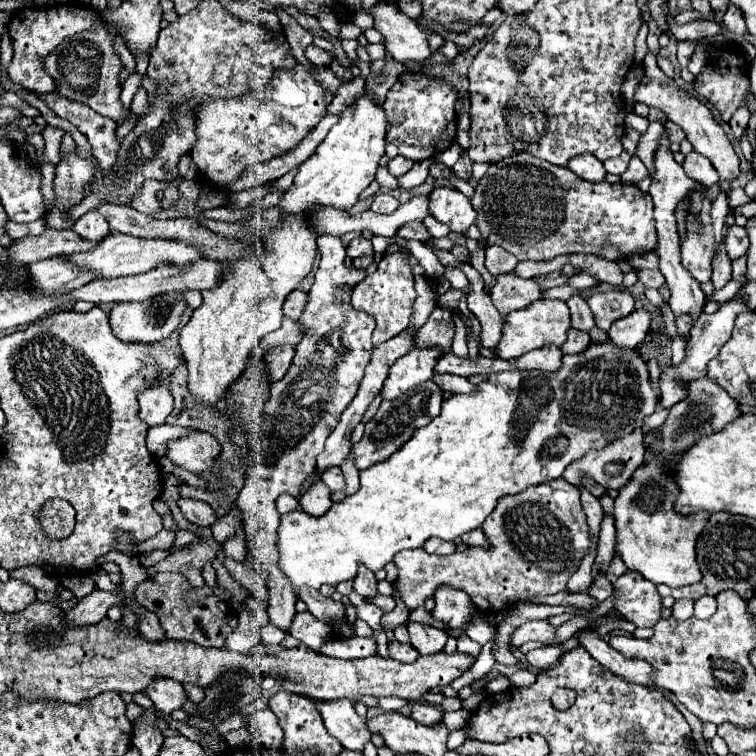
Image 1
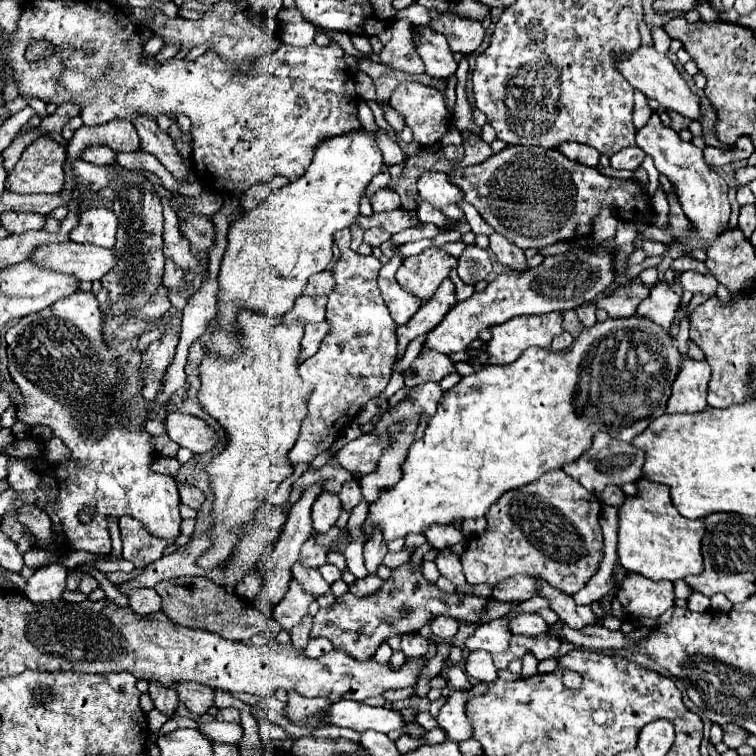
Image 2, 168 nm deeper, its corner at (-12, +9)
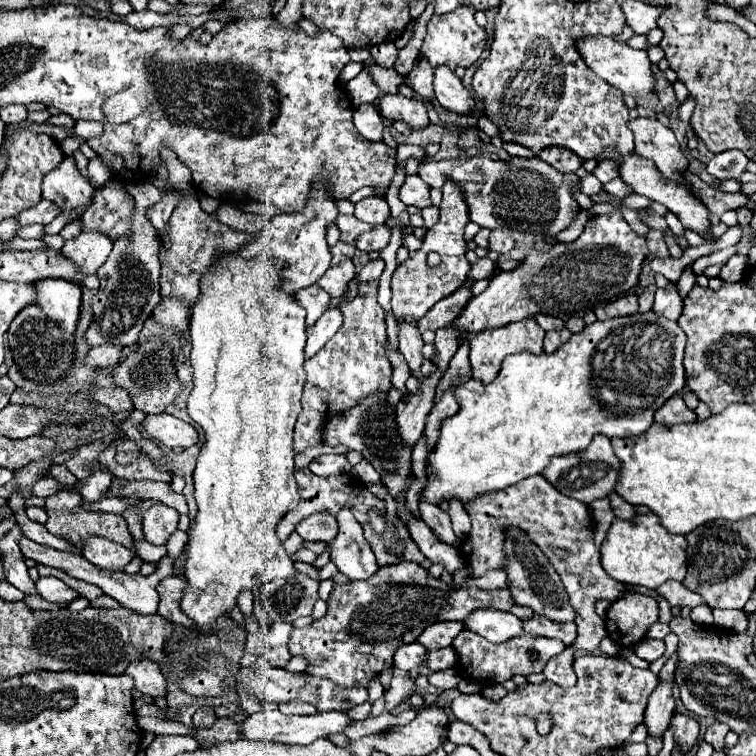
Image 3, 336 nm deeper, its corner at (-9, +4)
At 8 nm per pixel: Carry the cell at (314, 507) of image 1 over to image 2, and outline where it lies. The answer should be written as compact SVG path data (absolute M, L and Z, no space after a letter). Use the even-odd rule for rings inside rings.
M322 492L312 506L312 528L314 528L314 532L318 532L318 534L328 532L336 524L340 510L342 510L340 498L336 494Z

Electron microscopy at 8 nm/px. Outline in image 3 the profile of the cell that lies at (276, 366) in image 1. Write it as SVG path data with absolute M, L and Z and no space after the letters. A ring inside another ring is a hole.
M337 309L325 311L325 315L321 315L321 319L313 327L307 327L305 355L307 357L317 355L317 351L325 347L325 343L337 333L339 327L341 327L341 311Z

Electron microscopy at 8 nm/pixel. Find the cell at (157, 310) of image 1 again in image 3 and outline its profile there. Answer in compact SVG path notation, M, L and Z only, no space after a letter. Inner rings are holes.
M115 343L95 345L87 353L85 363L89 367L115 367L121 359L121 351L123 351L123 345L115 345Z

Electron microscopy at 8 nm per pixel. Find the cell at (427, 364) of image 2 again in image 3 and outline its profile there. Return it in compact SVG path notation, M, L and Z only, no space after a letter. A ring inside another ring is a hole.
M399 321L401 331L399 331L399 351L403 353L405 361L413 371L419 371L423 365L423 339L417 329L417 323L403 323Z

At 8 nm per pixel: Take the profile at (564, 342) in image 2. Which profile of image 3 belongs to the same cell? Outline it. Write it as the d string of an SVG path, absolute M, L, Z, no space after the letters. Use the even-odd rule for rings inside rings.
M569 329L549 331L549 333L545 335L545 353L553 353L553 351L557 351L569 337L571 337L571 331L569 331Z

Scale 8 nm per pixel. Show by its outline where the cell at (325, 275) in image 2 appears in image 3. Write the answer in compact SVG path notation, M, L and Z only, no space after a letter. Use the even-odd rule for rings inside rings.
M345 259L339 265L329 267L329 271L325 271L325 275L321 277L321 281L317 281L317 285L325 289L329 297L341 297L347 289L347 283L353 277L355 277L355 265L351 259Z

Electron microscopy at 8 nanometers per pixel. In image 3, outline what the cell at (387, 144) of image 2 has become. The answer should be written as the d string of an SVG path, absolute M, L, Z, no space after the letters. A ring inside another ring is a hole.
M365 103L365 105L357 105L353 109L353 121L355 121L355 127L357 131L369 139L369 141L375 141L375 143L381 143L383 141L383 123L381 123L381 117L375 109L373 103Z

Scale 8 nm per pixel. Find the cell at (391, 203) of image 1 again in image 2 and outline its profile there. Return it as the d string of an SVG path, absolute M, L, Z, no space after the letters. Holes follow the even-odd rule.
M384 188L384 190L376 192L376 194L370 198L370 204L372 204L372 210L374 210L374 212L396 210L396 208L400 208L400 196L398 196L398 192L394 192L394 190L390 190L390 188Z

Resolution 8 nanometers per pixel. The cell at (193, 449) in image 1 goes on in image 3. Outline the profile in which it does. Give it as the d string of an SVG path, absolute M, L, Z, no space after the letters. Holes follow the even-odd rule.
M159 413L159 415L147 415L143 421L145 429L151 433L153 439L157 439L161 445L173 449L173 447L191 447L199 441L199 433L195 431L193 425L169 415L169 413Z

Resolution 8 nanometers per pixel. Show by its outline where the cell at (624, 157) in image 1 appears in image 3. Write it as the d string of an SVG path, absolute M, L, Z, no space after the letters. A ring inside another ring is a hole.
M611 159L601 161L601 163L595 167L593 175L595 175L601 183L609 183L609 181L613 181L615 177L619 177L619 167L617 167L617 161L611 161Z

